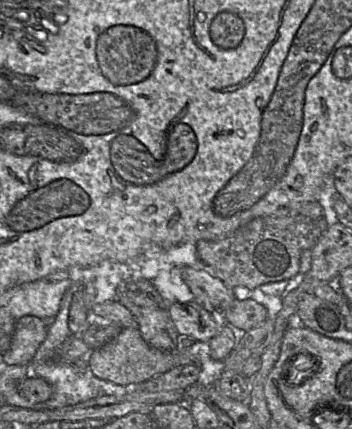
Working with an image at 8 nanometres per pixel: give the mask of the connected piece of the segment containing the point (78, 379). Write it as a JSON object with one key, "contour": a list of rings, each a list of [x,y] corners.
{"contour":[[[73,288],[65,293],[59,312],[54,319],[49,322],[45,340],[39,346],[34,358],[29,364],[30,372],[33,375],[32,377],[44,379],[50,384],[52,389],[52,394],[48,400],[39,403],[34,402],[35,410],[53,410],[67,406],[75,406],[103,395],[124,395],[132,390],[139,390],[139,384],[120,386],[97,378],[90,371],[86,359],[84,361],[75,362],[75,365],[54,360],[58,349],[70,335],[68,315],[72,303],[72,296]]]}

